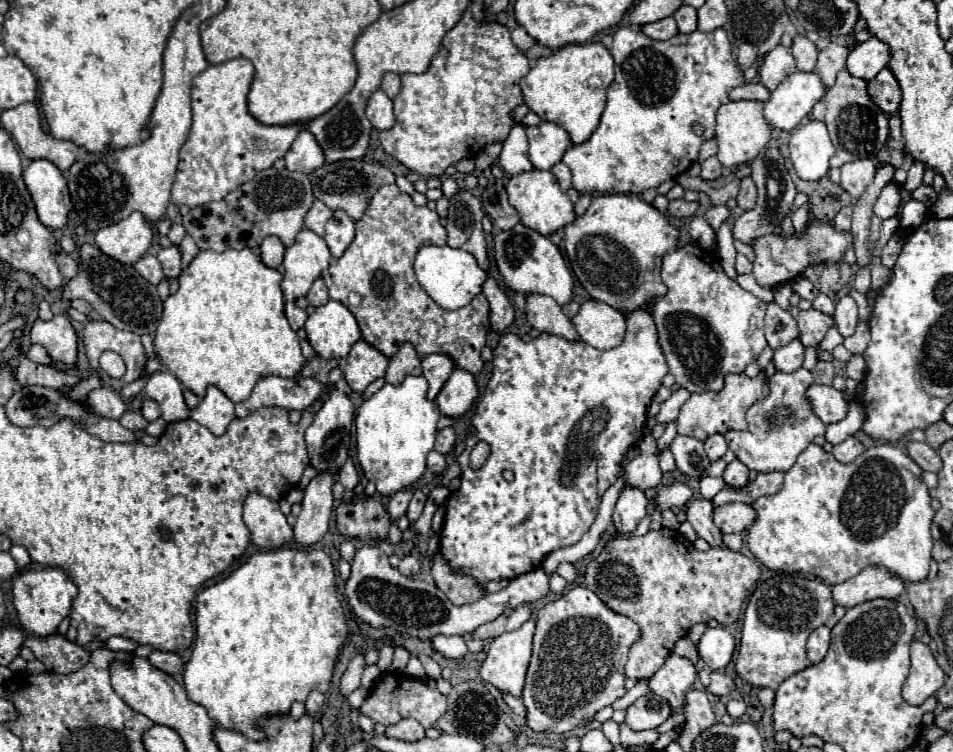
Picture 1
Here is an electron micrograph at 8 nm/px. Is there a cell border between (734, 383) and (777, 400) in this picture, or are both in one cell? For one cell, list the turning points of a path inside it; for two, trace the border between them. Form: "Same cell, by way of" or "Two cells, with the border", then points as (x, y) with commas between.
Two cells, with the border (724, 435), (731, 430), (743, 431), (747, 429), (747, 410), (755, 402), (769, 395), (769, 382)

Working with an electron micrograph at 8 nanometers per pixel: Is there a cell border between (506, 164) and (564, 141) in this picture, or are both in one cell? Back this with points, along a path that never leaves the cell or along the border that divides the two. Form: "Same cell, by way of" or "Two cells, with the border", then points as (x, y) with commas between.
Two cells, with the border (524, 127), (525, 134), (527, 135), (528, 140), (528, 157), (531, 161), (531, 164), (534, 167)

